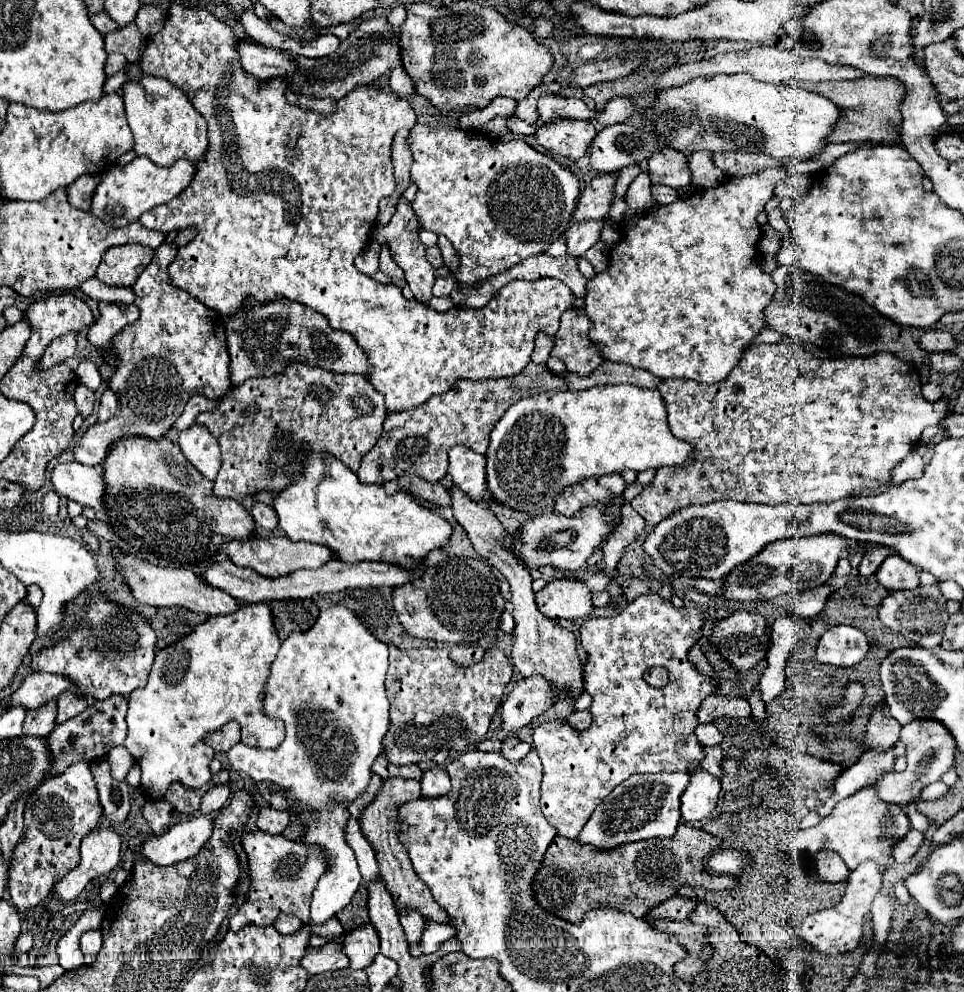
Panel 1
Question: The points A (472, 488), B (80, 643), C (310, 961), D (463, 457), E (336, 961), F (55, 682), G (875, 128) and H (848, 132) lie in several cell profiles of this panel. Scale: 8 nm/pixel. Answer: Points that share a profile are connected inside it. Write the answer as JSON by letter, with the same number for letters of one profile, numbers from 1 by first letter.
{"A":1,"B":2,"C":3,"D":1,"E":3,"F":4,"G":5,"H":5}

